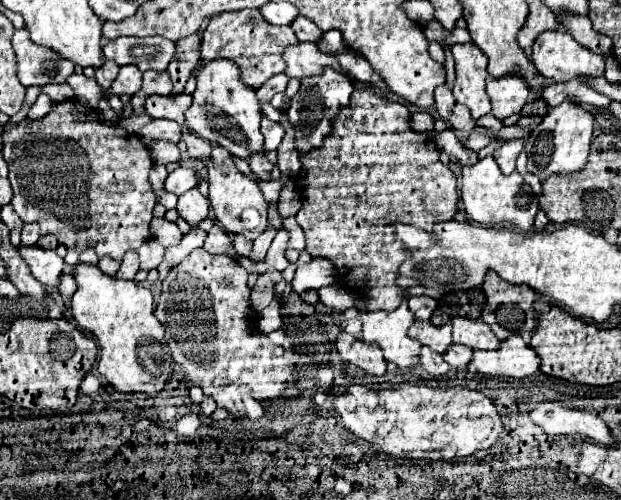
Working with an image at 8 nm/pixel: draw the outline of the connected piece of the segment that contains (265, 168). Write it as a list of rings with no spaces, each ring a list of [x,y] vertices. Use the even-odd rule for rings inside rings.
[[[265,151],[253,153],[247,157],[247,163],[251,167],[251,171],[259,177],[259,179],[269,179],[269,173],[273,169],[273,163],[269,163],[269,159],[265,157]]]

